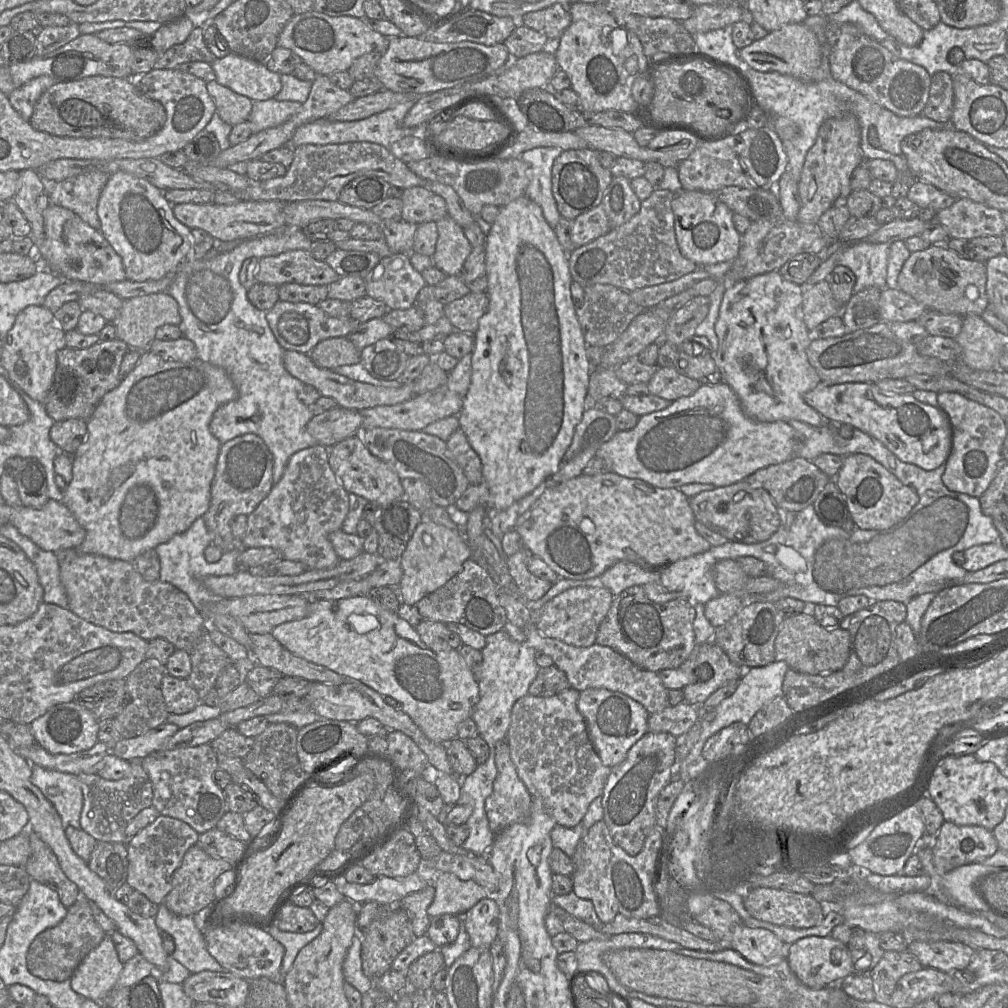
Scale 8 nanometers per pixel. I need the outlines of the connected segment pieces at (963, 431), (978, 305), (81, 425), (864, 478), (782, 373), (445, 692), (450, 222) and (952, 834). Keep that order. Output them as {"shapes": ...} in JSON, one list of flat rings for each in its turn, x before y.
{"shapes":[[[939,392,937,402,952,428,952,448,942,481,950,491,979,498,1000,466,1002,445,1007,435,1005,419,995,410,956,392]],[[944,244,912,252,898,275,898,289,907,293,927,310,942,314,982,315,988,308,986,265,961,257]],[[70,418,55,422,50,429,50,438,58,447,58,451,73,455,86,440,86,421]],[[865,454,844,456,834,481,844,496,854,524,864,530,884,530,894,526,907,516,919,501,919,496,912,487,904,485,883,465]],[[771,271,731,284,724,292,715,323,718,349,714,359,722,381,736,393,744,414,750,419,759,422,798,420,816,427,826,422,803,399,806,392,821,384,806,354,813,336,802,319,803,289,803,286,783,279,778,271]],[[369,596,311,601,309,612,304,618,276,626,271,635,295,656,358,680,381,695,394,698,423,733,436,743,446,745,456,738,459,724,471,718,479,701,478,682,458,649,426,645,415,628,397,614,384,610]],[[449,215,436,221,436,225,438,239,431,257,433,265,446,275,460,275,473,247,464,235,463,228]],[[944,821,935,836,933,853,939,879,945,873,975,862,982,862,999,849,992,831,979,825,957,825]]]}

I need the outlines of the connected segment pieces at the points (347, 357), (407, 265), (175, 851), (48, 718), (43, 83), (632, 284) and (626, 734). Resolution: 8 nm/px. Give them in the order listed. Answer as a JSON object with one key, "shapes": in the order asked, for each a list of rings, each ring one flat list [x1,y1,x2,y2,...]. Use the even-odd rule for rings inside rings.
{"shapes":[[[335,337,320,341,310,351,309,357,317,366,334,370,340,366,359,363,361,351,348,337]],[[409,253,381,258,365,283,366,295,383,301,388,311,413,307,418,293,426,285,421,273,412,266]],[[160,815,143,828,128,844,128,875,126,884,160,905,171,890,172,876,180,866,187,850,196,845,199,834,182,820]],[[74,700,51,707,30,724,36,744,52,754,73,754,91,749,99,741,99,726,93,713]],[[38,76,14,89,8,95,9,102,24,120,29,121,40,96,55,83,50,76]],[[654,189,651,195,641,202,639,212,621,226,610,229,609,232,597,239,575,248,568,254,569,271,573,281,582,287,594,284,609,284,625,291,663,284,679,279,695,271,698,265,685,258,678,248,675,230,674,215,671,202,675,194,669,190]],[[604,688,587,689,580,692,577,708,585,719,595,751,609,768,621,764,629,749,648,732,648,711,625,694]]]}

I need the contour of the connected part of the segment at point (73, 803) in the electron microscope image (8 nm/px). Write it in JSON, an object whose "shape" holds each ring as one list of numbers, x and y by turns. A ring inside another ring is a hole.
{"shape":[[32,765,31,782,41,790,43,795,56,808,65,829,69,826,77,829,81,828,80,816,83,807,83,792,76,775]]}

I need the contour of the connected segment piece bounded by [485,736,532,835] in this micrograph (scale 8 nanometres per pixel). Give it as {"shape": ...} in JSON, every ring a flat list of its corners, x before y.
{"shape":[[507,736,496,744,495,764,497,775,493,782,492,793,485,800,485,812,489,827,496,835,529,817,532,797,518,777,510,757]]}

